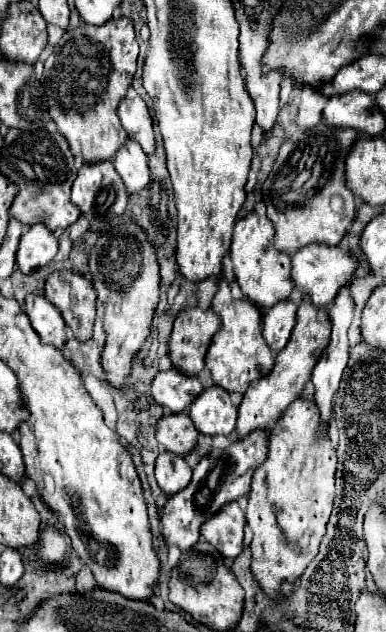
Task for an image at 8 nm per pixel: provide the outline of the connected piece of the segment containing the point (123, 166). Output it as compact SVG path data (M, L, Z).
M126 140L124 146L118 148L118 152L114 156L114 168L120 174L124 186L130 194L142 190L150 182L148 156L132 140Z

